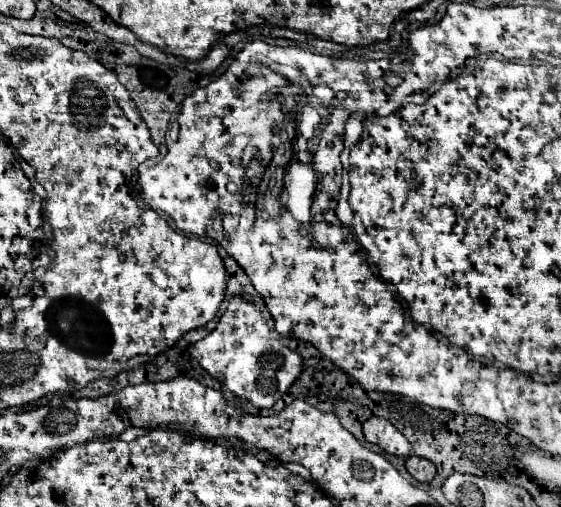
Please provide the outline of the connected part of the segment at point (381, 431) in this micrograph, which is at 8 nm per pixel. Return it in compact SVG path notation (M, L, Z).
M370 417L364 425L364 437L366 441L378 445L382 451L398 457L408 457L412 453L412 447L408 439L386 419L382 417Z

